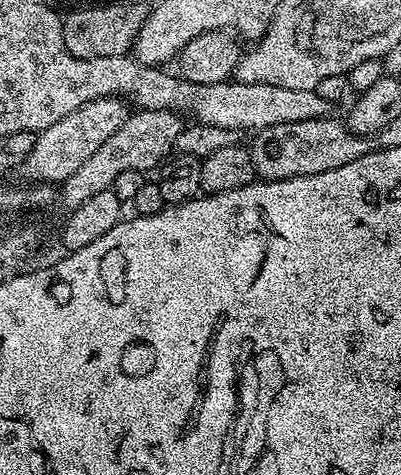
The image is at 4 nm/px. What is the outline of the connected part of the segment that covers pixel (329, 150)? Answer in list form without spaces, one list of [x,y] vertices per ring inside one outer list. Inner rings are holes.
[[[333,115],[321,116],[302,122],[280,122],[280,126],[257,129],[253,133],[254,141],[248,144],[255,177],[264,181],[324,174],[324,170],[336,170],[336,166],[344,166],[372,151],[369,139],[353,136],[341,119],[334,119]]]

